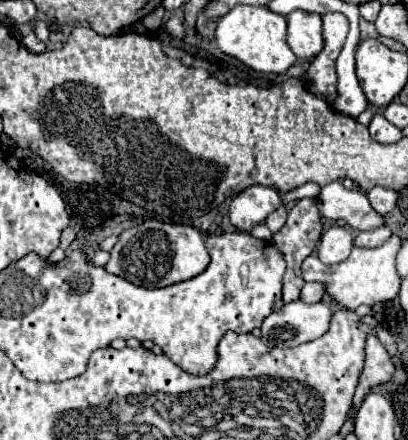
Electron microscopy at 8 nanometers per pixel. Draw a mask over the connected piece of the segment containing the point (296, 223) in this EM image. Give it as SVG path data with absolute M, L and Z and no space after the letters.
M314 199L296 201L292 211L288 213L288 219L286 219L284 227L278 233L274 233L274 237L272 237L272 245L276 245L284 253L286 265L288 265L286 275L284 275L284 297L282 297L284 303L292 303L292 301L300 299L300 289L304 287L300 265L316 249L320 237L322 237L322 221L320 221L320 213L318 213L316 201Z

